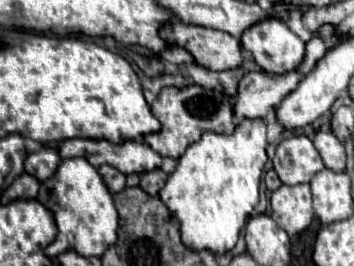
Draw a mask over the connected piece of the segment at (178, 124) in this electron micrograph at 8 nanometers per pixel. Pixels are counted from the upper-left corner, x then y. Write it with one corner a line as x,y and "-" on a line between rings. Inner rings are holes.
187,86
187,88
163,88
157,100
151,104
153,116
161,122
161,130
153,134
145,134
143,142
151,146
157,154
179,158
187,146
197,142
203,132
217,132
217,134
231,134
235,130
233,122
233,106
227,104
227,96
215,90
205,90
201,86

